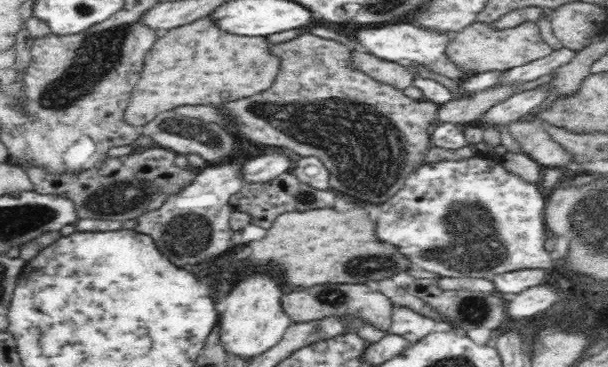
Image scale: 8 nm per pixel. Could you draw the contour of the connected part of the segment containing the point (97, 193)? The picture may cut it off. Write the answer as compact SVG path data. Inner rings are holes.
M151 147L147 151L125 155L125 157L109 157L107 161L93 171L83 171L79 175L49 174L43 168L22 168L33 178L34 190L43 195L59 196L69 199L77 210L78 219L125 222L136 219L141 213L158 209L167 197L179 193L187 185L191 185L198 174L196 169L183 169L173 165L175 152L169 148Z

